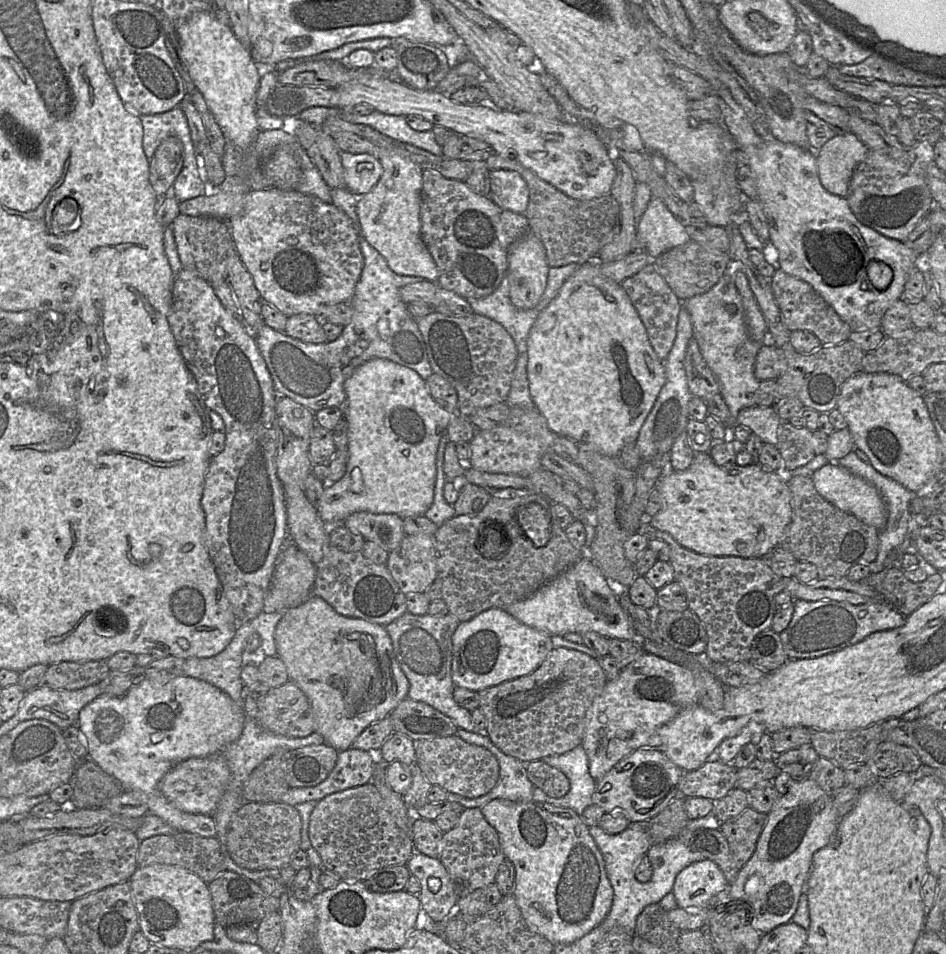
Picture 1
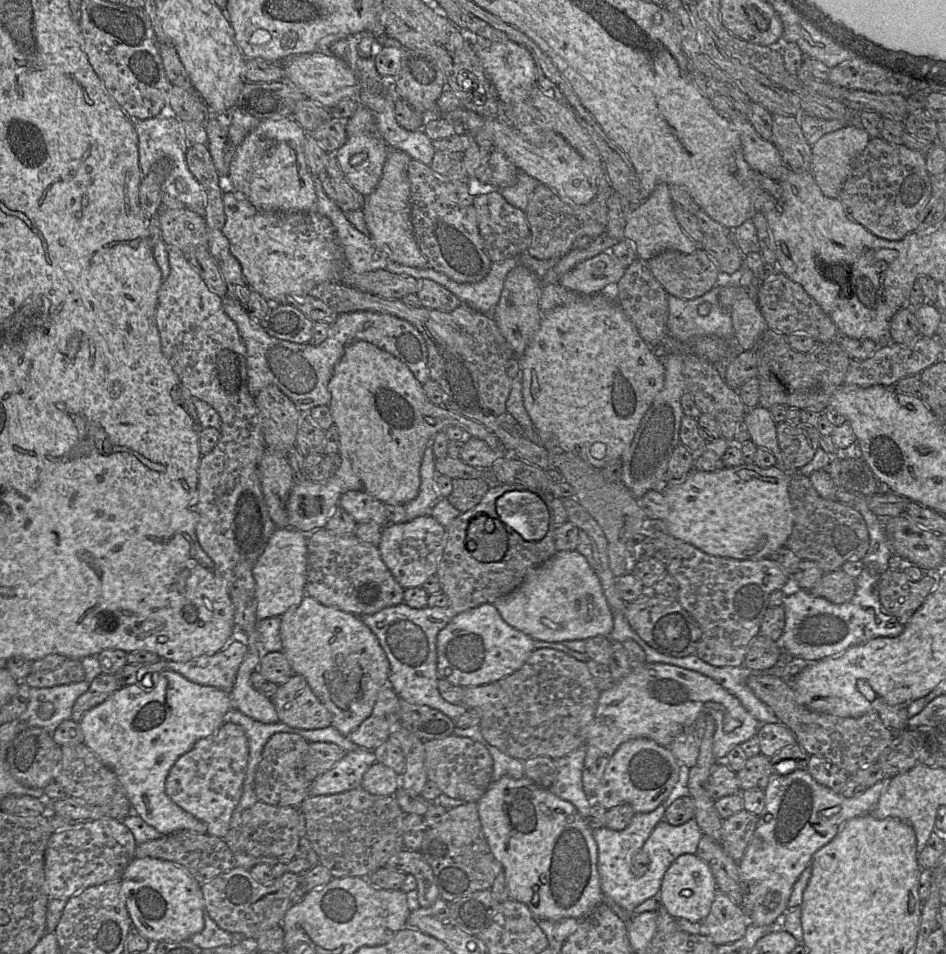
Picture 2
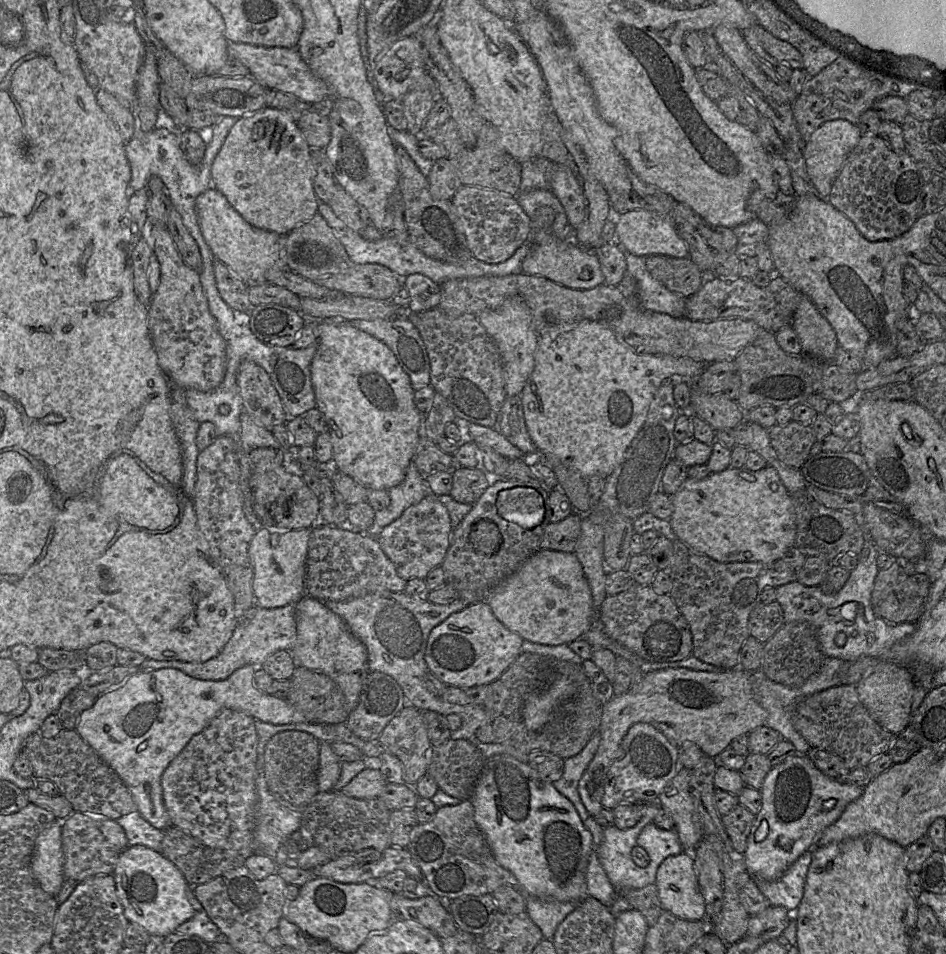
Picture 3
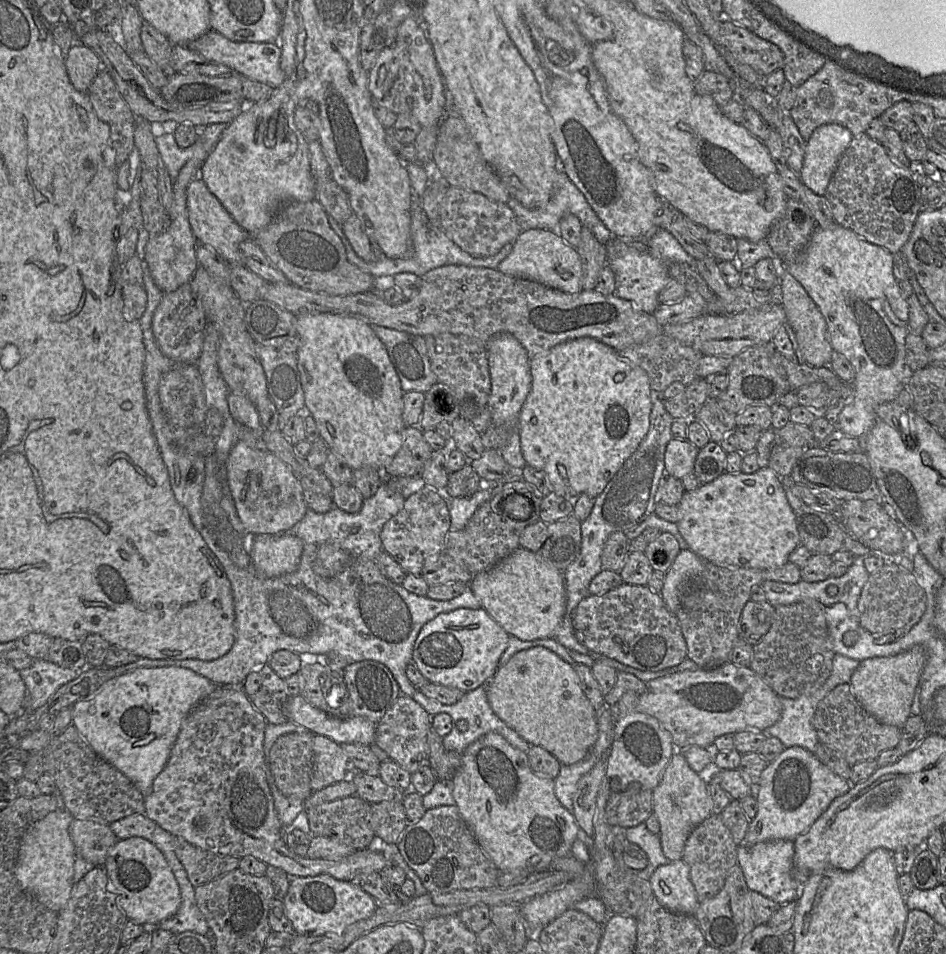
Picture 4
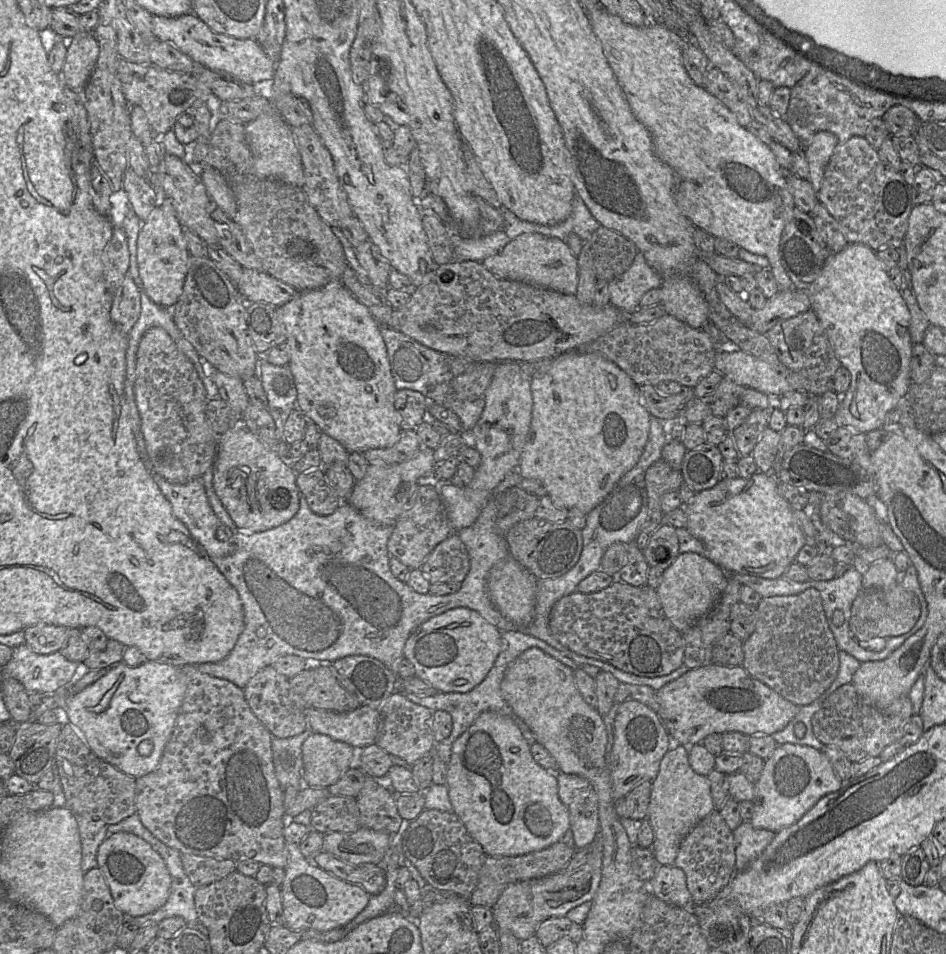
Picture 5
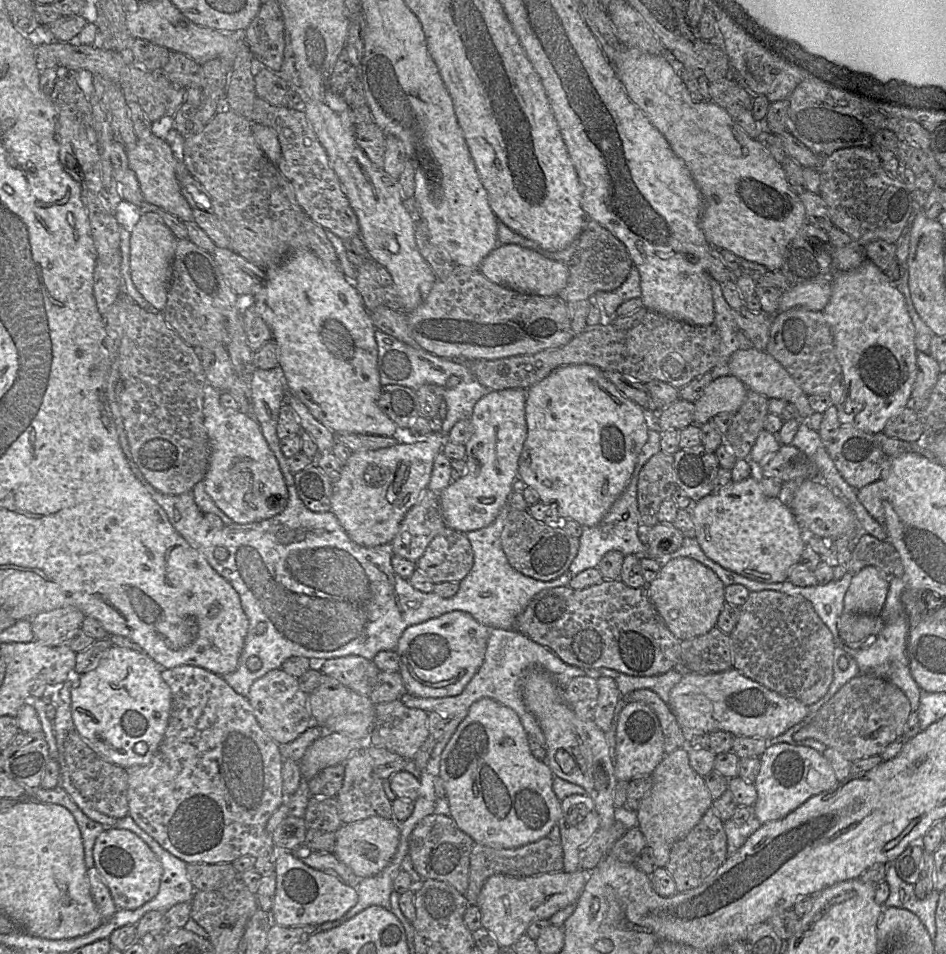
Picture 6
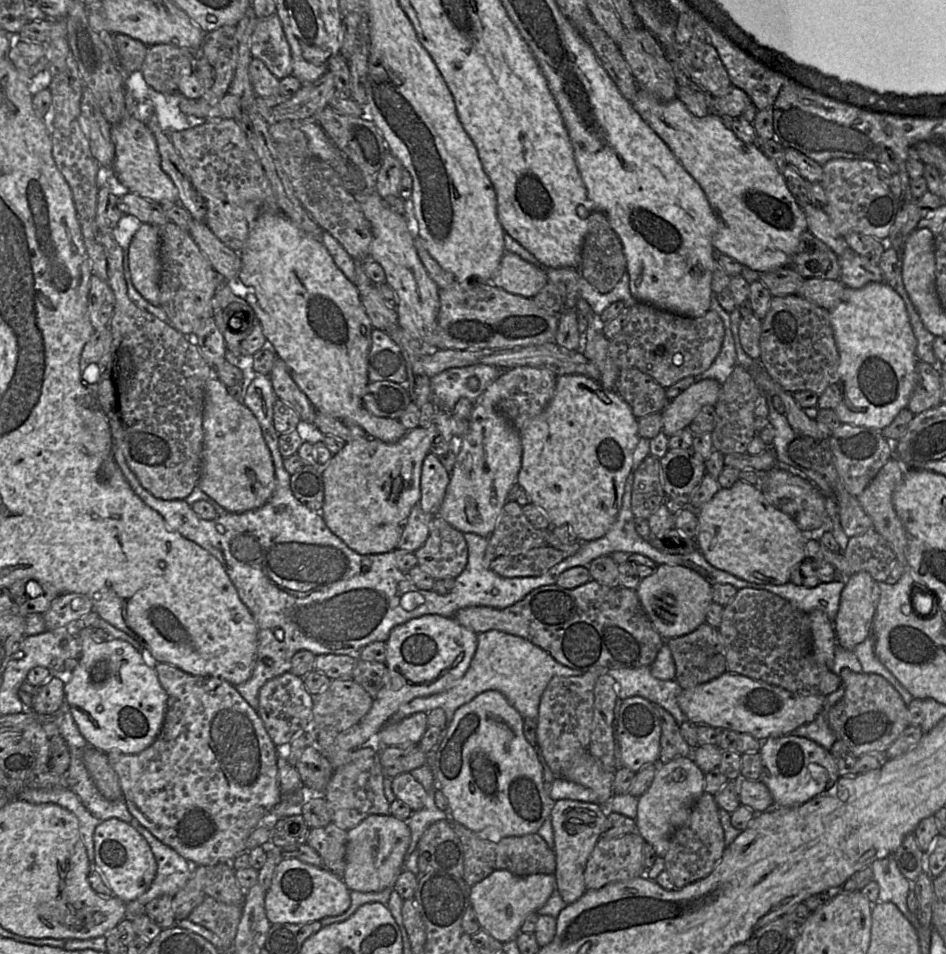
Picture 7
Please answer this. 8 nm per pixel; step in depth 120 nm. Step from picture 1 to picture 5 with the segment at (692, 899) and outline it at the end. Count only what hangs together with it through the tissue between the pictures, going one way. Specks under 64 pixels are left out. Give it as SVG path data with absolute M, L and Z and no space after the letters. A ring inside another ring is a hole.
M659 865L648 886L650 892L663 902L682 908L690 908L692 905L686 875L683 870L674 865Z

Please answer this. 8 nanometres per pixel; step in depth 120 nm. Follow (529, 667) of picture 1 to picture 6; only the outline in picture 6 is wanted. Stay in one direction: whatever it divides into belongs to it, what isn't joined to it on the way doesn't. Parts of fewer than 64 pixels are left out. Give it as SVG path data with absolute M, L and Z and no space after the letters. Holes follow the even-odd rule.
M463 611L448 612L406 628L395 651L407 694L423 698L459 695L483 663L490 629Z

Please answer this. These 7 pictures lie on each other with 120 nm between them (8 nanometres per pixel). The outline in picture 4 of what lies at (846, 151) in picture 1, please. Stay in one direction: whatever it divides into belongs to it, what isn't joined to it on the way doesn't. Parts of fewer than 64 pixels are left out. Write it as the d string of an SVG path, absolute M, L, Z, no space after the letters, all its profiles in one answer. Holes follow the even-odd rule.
M838 124L821 125L806 141L801 182L815 194L823 196L839 160L853 139L852 133Z

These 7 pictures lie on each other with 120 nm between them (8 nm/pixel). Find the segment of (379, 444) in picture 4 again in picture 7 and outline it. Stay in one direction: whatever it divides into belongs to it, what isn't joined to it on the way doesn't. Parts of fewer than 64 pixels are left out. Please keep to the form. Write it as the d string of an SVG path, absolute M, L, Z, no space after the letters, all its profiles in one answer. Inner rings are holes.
M281 211L263 212L253 222L248 238L241 251L238 253L241 258L241 269L236 279L246 287L247 294L245 296L245 301L252 308L256 318L260 322L263 334L267 339L267 346L269 346L276 356L284 362L290 376L300 390L306 395L315 410L360 426L370 438L390 444L398 442L407 433L406 428L399 420L374 416L362 405L361 394L365 386L370 383L367 374L367 360L371 347L371 332L373 326L365 312L356 285L350 282L341 270L339 270L324 245L319 240L302 232L281 213Z

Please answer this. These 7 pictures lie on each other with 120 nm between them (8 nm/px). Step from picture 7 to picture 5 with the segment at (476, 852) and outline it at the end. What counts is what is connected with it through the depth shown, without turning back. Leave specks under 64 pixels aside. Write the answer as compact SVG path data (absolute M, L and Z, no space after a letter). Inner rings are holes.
M559 841L543 850L520 856L487 856L480 870L477 885L471 893L468 902L470 906L483 906L492 909L501 893L509 884L557 873L567 866L574 852L575 848L571 848Z

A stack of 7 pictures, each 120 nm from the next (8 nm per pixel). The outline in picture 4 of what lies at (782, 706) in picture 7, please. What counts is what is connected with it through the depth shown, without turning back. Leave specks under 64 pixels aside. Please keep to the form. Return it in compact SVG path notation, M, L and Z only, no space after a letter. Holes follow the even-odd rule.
M732 662L715 668L685 670L645 684L646 691L639 695L636 710L656 718L671 734L672 741L678 748L699 746L716 754L713 743L718 737L746 730L764 731L774 725L782 714L780 696L750 667L741 667Z

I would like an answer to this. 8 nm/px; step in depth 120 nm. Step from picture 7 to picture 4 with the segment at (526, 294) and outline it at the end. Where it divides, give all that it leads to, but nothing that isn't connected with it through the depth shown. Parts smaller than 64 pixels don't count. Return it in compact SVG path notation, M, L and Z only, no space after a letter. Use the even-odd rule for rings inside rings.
M522 230L512 252L497 269L505 275L532 280L566 293L579 293L583 290L580 256L573 246L564 241L557 230Z

